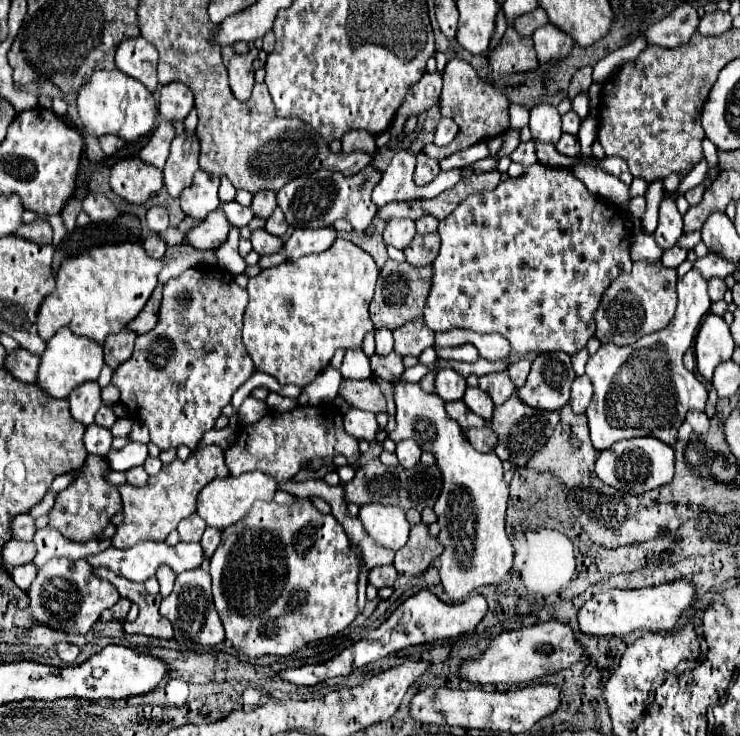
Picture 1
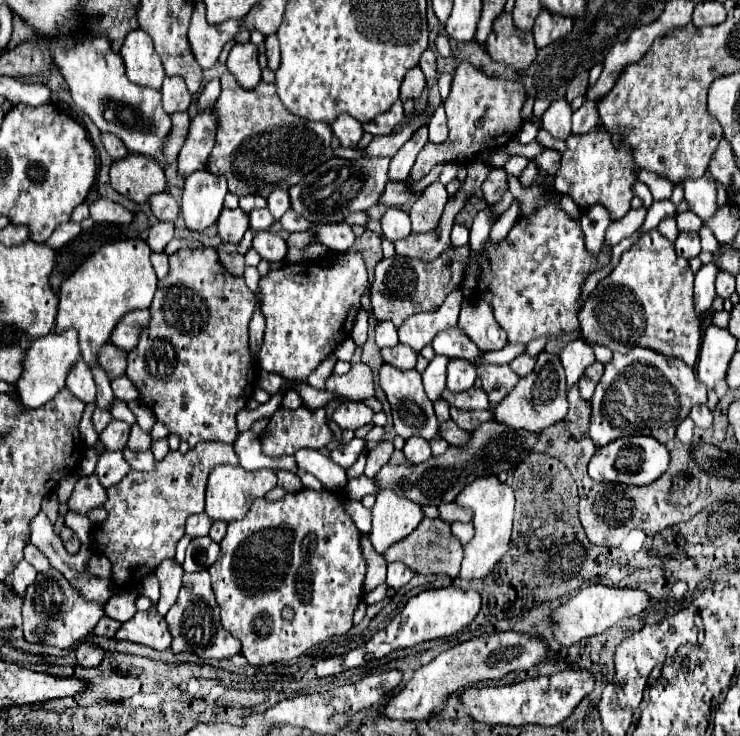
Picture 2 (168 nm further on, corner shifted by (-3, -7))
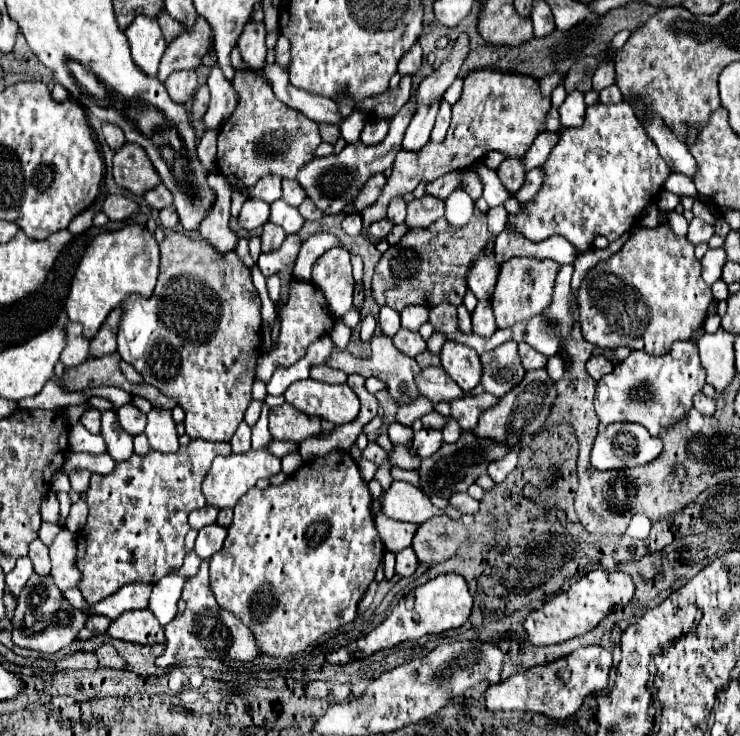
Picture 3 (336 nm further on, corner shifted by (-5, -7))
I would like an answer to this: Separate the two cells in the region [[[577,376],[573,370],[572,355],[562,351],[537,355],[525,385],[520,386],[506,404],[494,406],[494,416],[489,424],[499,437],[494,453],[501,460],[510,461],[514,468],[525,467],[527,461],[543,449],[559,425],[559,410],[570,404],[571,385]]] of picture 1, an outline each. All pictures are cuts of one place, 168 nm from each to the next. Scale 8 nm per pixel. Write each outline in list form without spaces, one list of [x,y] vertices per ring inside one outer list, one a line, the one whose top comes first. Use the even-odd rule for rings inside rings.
[[[562,351],[540,353],[531,364],[527,382],[516,390],[516,396],[532,408],[556,412],[570,404],[571,385],[577,376],[573,370],[572,355]]]
[[[513,394],[504,405],[494,406],[494,416],[490,426],[499,437],[499,443],[494,447],[494,453],[501,460],[510,461],[514,468],[525,467],[527,461],[543,449],[547,441],[552,437],[555,428],[559,425],[560,412],[547,412],[545,410],[532,408],[524,404],[519,396]]]

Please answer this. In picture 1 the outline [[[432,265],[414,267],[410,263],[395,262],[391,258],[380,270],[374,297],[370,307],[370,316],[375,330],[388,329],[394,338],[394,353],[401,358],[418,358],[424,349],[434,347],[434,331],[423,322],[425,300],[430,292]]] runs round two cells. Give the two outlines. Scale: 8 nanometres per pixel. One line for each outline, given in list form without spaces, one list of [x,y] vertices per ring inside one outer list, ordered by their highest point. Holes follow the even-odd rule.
[[[391,258],[380,270],[374,297],[370,307],[370,316],[375,330],[388,329],[394,331],[407,322],[422,318],[425,300],[430,292],[432,280],[432,265],[414,267],[410,263],[395,262]]]
[[[423,318],[397,327],[392,334],[394,353],[401,358],[408,356],[418,358],[424,349],[434,347],[434,331],[425,325]]]

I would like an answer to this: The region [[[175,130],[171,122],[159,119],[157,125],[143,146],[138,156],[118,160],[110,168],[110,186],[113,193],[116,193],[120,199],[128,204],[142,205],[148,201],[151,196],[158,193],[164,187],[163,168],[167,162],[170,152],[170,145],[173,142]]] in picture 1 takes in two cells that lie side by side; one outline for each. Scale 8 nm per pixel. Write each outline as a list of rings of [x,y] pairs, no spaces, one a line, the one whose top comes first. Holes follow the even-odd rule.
[[[159,119],[157,125],[149,137],[146,144],[139,153],[139,159],[145,163],[163,170],[170,152],[170,145],[173,142],[175,130],[171,122]]]
[[[139,156],[124,158],[118,160],[115,165],[110,168],[110,186],[113,193],[116,193],[120,199],[128,204],[142,205],[148,201],[151,196],[158,193],[164,187],[163,172],[153,165],[149,165],[139,159]]]

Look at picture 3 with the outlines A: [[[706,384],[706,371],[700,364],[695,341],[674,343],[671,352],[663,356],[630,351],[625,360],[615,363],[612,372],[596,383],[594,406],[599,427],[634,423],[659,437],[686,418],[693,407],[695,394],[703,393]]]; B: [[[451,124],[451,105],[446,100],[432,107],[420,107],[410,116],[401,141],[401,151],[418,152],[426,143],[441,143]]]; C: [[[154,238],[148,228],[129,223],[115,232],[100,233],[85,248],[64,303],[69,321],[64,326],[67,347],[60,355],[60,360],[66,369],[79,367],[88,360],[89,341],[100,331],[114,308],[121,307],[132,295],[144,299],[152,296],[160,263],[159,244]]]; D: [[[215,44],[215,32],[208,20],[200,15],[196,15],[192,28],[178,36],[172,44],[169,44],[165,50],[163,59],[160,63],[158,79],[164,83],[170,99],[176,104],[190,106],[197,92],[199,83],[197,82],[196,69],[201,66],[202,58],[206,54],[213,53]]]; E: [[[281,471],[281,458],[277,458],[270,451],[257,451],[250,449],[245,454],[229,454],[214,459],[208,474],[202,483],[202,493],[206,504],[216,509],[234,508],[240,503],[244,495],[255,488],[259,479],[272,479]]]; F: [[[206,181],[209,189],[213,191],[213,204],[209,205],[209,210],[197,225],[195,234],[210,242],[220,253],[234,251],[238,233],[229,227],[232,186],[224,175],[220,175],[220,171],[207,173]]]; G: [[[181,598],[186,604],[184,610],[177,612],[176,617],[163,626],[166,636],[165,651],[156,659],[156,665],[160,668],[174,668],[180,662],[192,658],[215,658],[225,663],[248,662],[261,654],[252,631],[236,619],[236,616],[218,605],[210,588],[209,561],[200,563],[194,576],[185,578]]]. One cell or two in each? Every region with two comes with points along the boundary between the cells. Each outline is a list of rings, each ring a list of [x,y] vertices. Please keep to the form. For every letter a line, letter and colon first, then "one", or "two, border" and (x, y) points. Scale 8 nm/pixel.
A: one
B: two, border (439, 103), (429, 135), (430, 141)
C: two, border (68, 322), (78, 325), (82, 334), (89, 340)
D: two, border (194, 71), (184, 69), (172, 71), (165, 78), (164, 82)
E: one
F: one
G: one

